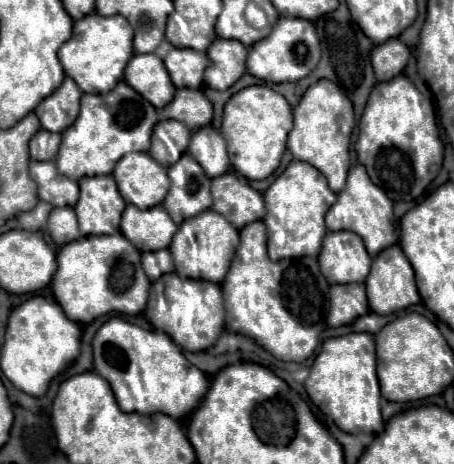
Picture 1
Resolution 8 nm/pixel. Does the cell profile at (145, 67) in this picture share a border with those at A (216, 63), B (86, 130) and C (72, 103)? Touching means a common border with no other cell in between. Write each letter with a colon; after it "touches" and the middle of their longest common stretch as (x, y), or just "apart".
A: apart
B: touches (140, 95)
C: apart

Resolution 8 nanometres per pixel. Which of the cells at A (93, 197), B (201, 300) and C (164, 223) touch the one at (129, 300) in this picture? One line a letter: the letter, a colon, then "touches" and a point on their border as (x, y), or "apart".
A: touches (100, 234)
B: touches (147, 298)
C: touches (130, 241)

